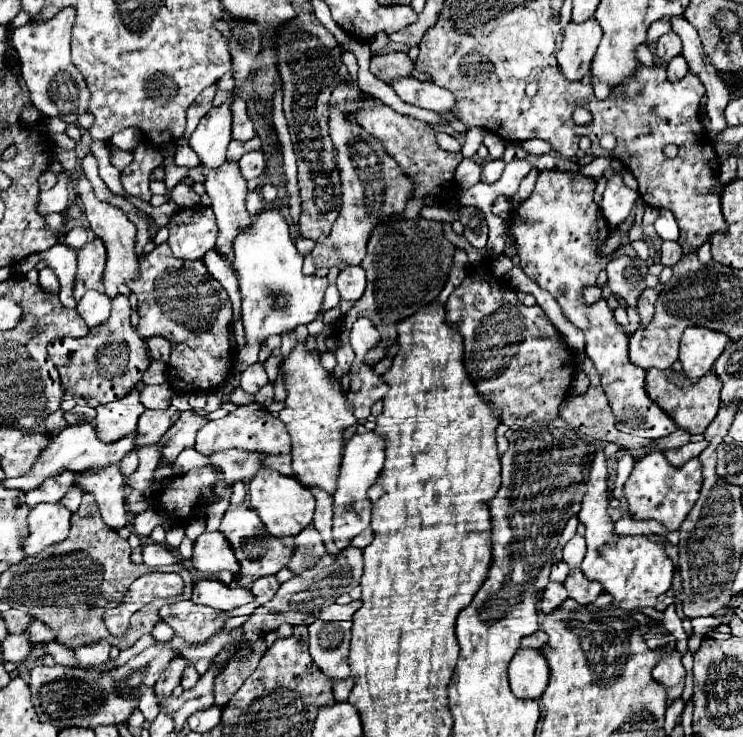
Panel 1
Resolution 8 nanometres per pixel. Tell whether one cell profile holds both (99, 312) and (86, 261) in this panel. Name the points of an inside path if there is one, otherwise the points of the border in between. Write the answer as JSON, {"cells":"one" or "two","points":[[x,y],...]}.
{"cells":"two","points":[[77,301],[81,300],[81,298],[83,298],[83,296],[86,293],[88,293],[88,291],[104,291]]}

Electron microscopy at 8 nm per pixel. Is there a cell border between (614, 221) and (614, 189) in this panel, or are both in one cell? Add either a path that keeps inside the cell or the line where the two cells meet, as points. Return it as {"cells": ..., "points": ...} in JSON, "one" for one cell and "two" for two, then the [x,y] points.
{"cells":"one","points":[[613,205]]}

